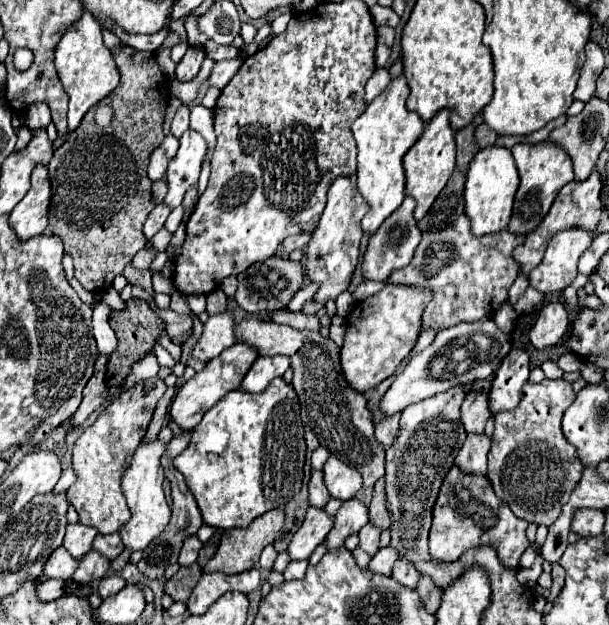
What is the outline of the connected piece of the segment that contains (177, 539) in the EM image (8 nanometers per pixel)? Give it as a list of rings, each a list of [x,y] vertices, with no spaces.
[[[185,432],[185,434],[179,436],[179,438],[173,436],[173,440],[167,444],[165,454],[163,454],[163,458],[161,458],[161,466],[163,466],[163,470],[165,470],[165,478],[171,482],[171,488],[173,488],[173,492],[171,492],[171,496],[173,496],[173,506],[171,506],[171,508],[173,508],[173,514],[171,514],[171,520],[169,520],[169,524],[165,526],[165,530],[151,542],[151,546],[147,546],[147,550],[143,550],[143,558],[141,558],[141,562],[137,564],[139,572],[143,572],[143,574],[145,574],[147,578],[151,578],[151,580],[163,578],[165,568],[167,568],[169,564],[175,564],[175,562],[177,562],[183,540],[185,540],[187,536],[195,534],[195,532],[199,530],[199,526],[203,524],[201,512],[199,512],[199,508],[197,508],[197,502],[195,502],[189,486],[185,484],[183,474],[173,466],[173,458],[187,448],[189,438],[191,438],[191,432]]]

